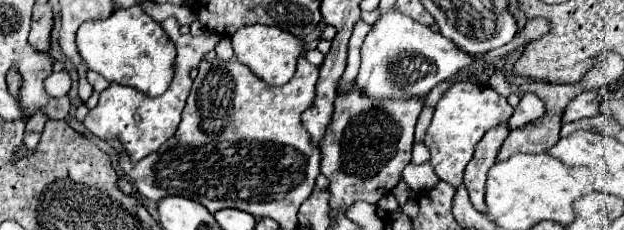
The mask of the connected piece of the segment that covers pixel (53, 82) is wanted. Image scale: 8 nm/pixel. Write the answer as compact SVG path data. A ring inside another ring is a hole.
M53 72L47 80L45 80L45 92L49 92L49 96L65 96L71 88L71 78L69 74L63 72Z

